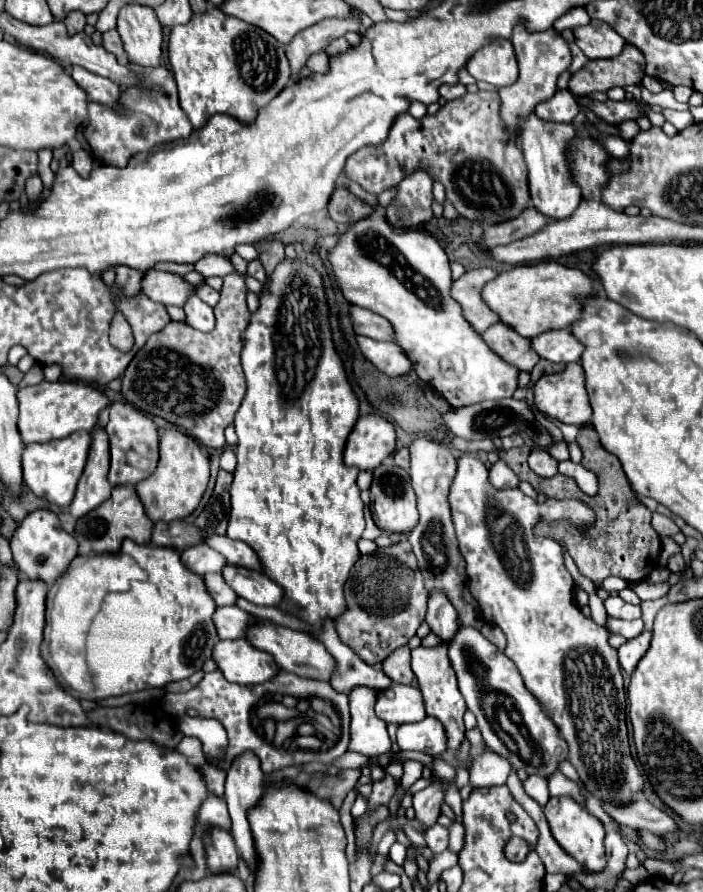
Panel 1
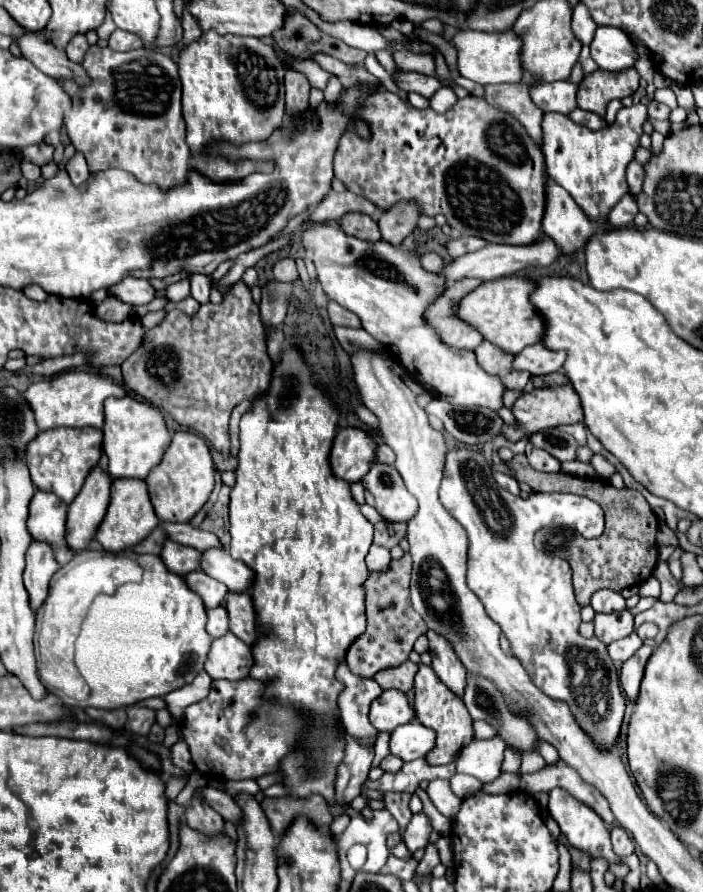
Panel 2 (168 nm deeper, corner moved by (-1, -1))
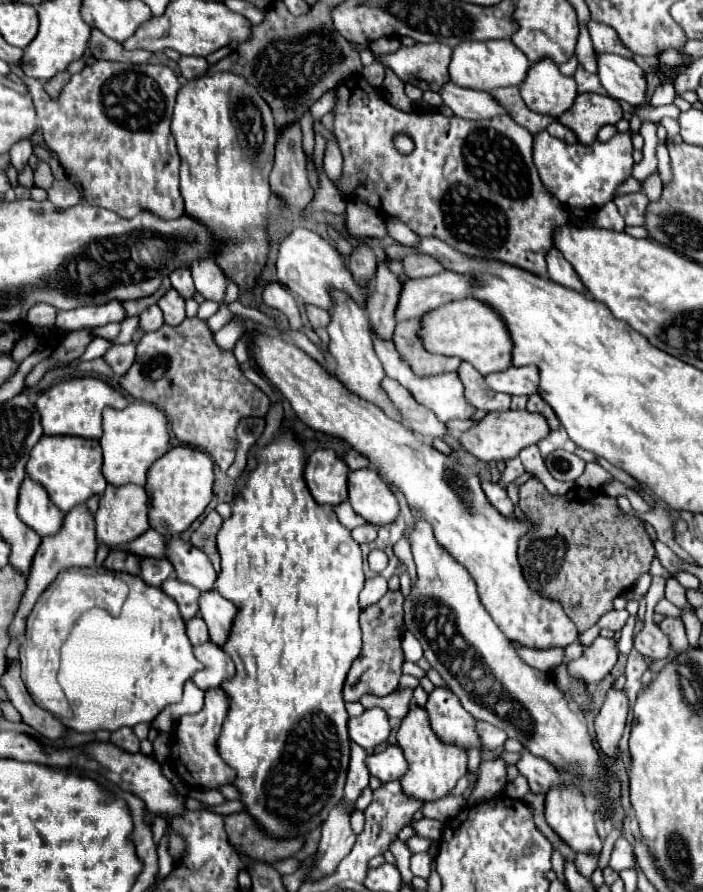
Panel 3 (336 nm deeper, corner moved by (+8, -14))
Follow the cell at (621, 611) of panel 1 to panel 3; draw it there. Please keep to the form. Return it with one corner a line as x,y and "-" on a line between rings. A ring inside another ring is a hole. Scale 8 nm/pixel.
597,637
591,647
583,651
583,655
567,665
569,675
581,679
587,689
599,683
617,663
617,645
613,639

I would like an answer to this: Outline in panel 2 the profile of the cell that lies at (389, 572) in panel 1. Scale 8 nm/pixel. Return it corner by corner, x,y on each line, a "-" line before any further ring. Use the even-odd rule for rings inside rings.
404,554
402,558
392,560
386,570
370,572
366,578
364,592
368,626
366,632
360,634
360,638
356,638
346,652
346,664
354,674
374,676
382,668
402,664
408,658
416,638
426,634
426,622
422,622
422,616
416,614
416,610
410,606
410,572
412,558
410,554

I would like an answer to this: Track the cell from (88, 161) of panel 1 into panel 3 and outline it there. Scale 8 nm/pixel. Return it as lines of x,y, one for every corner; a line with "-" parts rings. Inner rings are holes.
69,179
55,181
53,187
47,191
47,199
49,199
55,207
59,207
59,209
73,207
73,205
77,205
77,203
81,201
77,187
75,187

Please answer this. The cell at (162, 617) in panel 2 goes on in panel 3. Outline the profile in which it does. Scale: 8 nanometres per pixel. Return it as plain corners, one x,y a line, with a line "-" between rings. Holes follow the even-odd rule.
103,567
63,570
37,600
27,618
25,637
21,639
21,678
29,695
37,706
53,713
62,724
79,733
93,733
99,729
117,731
119,727
151,723
167,705
181,701
183,683
191,679
197,669
201,669
201,663
193,655
193,645
185,635
185,621
177,611
177,603
173,603
161,589
143,583
141,577
107,571

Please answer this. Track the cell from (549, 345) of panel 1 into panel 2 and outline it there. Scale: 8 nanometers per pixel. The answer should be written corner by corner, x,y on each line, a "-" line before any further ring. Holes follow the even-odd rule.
542,342
528,346
514,358
514,368
516,370
528,370
530,374
550,374
562,370
562,362
566,360
566,354
562,350
546,350

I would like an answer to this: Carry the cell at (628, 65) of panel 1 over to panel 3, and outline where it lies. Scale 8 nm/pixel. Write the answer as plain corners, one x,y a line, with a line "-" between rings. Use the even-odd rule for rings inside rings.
583,93
577,95
573,107
559,117
559,123
577,135
579,143
593,143
603,125
617,125
623,111
611,97

